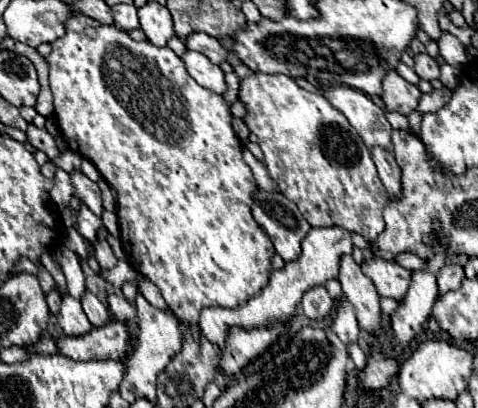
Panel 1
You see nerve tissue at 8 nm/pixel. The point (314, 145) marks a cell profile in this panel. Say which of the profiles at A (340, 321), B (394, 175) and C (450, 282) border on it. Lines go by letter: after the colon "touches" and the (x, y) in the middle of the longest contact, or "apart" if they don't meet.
A: apart
B: touches (379, 175)
C: apart

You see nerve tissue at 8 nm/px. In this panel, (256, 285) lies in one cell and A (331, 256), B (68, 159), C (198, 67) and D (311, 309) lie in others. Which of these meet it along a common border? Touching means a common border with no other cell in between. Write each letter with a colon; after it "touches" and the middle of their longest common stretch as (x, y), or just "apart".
A: touches (236, 306)
B: touches (75, 152)
C: touches (195, 79)
D: apart

